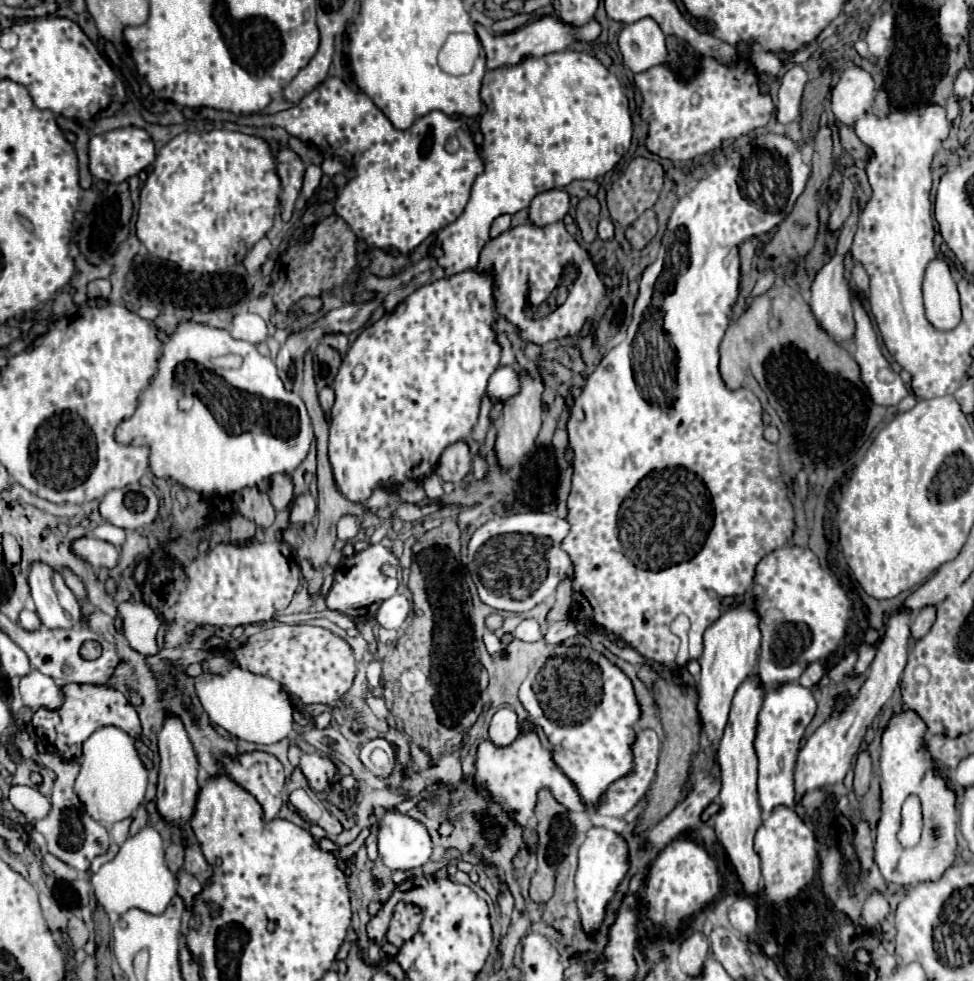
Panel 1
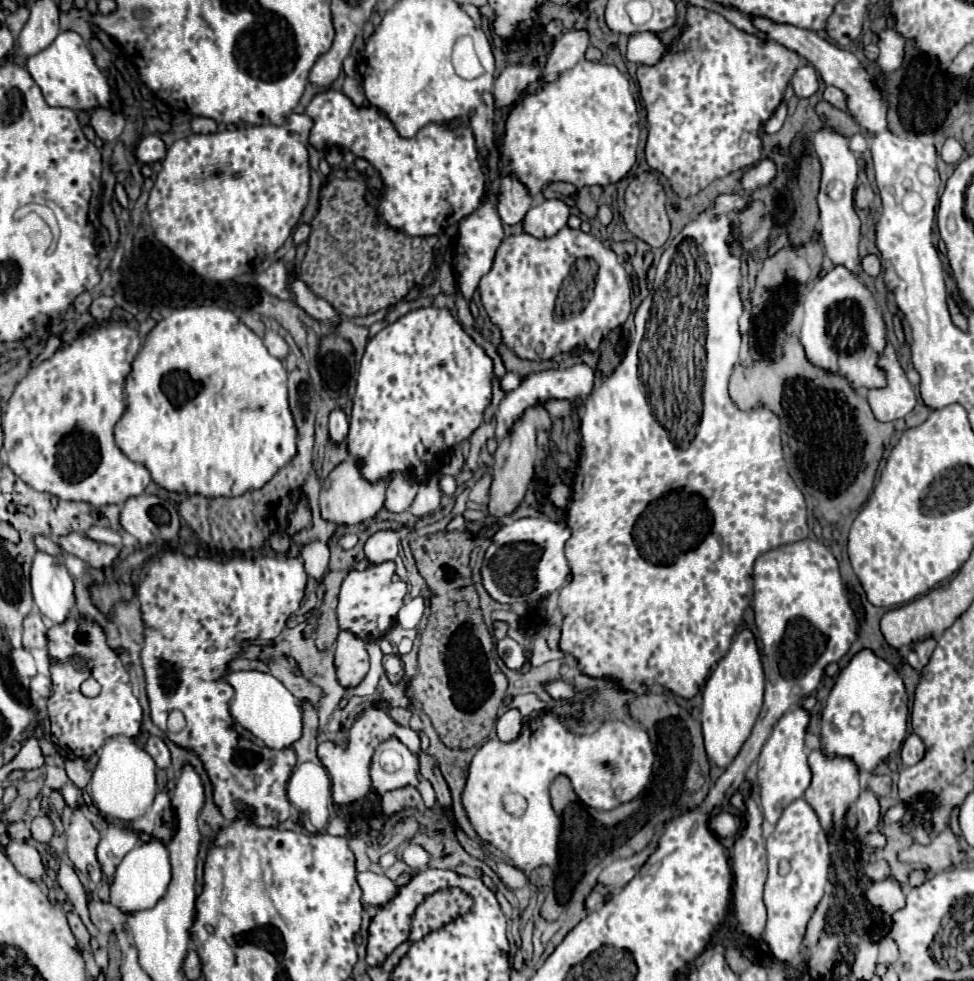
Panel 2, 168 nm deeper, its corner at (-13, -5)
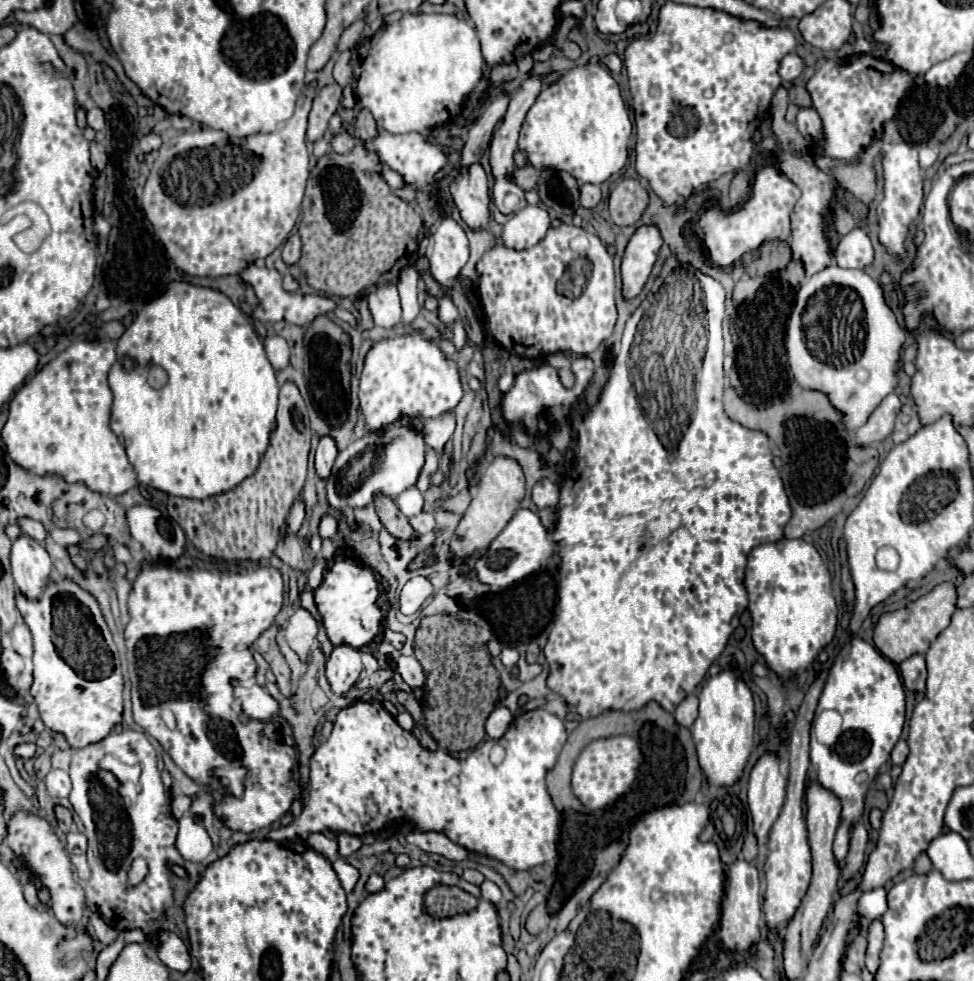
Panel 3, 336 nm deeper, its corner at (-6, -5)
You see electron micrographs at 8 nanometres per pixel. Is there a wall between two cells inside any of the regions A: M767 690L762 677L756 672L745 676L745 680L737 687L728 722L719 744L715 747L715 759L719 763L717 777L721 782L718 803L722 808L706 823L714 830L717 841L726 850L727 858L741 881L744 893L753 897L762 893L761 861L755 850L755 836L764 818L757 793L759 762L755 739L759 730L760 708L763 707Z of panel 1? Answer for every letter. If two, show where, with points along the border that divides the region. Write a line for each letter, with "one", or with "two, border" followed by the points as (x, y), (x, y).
A: one

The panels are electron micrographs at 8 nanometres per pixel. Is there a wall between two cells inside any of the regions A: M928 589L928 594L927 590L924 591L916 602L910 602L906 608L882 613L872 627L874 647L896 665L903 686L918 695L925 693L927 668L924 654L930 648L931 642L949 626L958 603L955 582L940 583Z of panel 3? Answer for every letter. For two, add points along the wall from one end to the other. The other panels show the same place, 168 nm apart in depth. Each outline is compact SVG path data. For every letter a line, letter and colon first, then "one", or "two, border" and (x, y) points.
A: two, border (923, 655), (921, 653), (913, 653), (896, 666)

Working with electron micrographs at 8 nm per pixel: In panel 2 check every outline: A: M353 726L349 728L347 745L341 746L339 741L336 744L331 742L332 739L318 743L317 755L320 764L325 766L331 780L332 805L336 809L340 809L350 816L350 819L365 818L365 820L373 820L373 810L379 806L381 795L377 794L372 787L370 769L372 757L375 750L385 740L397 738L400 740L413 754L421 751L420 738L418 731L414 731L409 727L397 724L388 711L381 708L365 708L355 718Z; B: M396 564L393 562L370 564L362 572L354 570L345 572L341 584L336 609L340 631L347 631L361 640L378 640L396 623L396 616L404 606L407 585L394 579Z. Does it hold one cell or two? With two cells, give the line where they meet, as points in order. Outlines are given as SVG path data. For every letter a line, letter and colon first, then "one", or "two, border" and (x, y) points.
A: one
B: one

